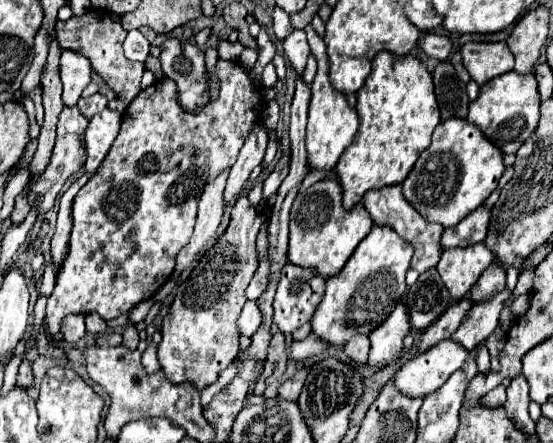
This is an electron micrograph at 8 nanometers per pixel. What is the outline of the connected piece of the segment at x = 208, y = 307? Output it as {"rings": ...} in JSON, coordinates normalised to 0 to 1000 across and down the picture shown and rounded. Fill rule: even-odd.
{"rings":[[[438,427],[420,467],[412,517],[391,553],[365,576],[351,612],[322,648],[307,702],[293,725],[293,774],[286,779],[293,837],[311,865],[344,860],[365,878],[369,869],[387,865],[394,842],[427,810],[434,792],[434,747],[427,725],[445,684],[441,657],[459,621],[459,607],[467,607],[463,535],[481,494],[485,490],[474,472],[448,454],[448,431]]]}

